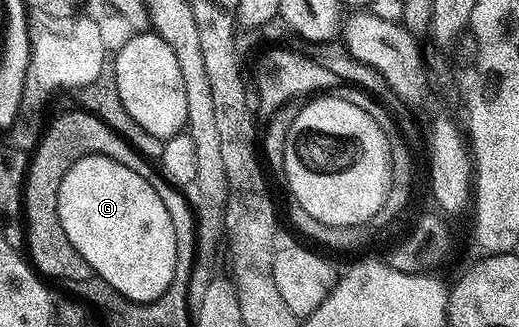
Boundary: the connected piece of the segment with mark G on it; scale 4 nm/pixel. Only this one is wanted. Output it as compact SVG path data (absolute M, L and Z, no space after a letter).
M85 155L68 169L68 173L64 173L58 183L58 212L60 225L64 225L64 233L68 233L68 241L76 245L87 268L112 285L123 298L154 303L170 288L176 273L176 233L172 229L172 220L168 218L168 209L164 209L164 201L160 201L156 189L152 189L140 173L103 155Z

